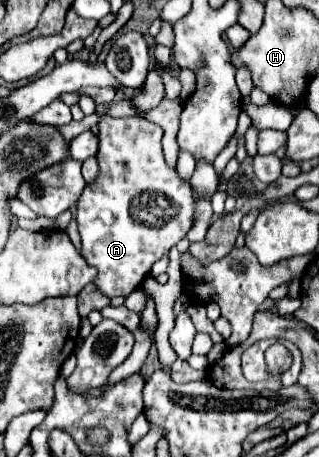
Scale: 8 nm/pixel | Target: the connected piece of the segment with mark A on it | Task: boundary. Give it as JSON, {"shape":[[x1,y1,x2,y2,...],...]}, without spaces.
{"shape":[[109,105,95,107,99,117,99,149,95,155,99,177,85,185,75,219,81,233,81,255,97,271,93,285,103,289,107,297,127,297,151,265,191,229,193,191,167,167,159,125,137,117,115,119,107,111]]}

